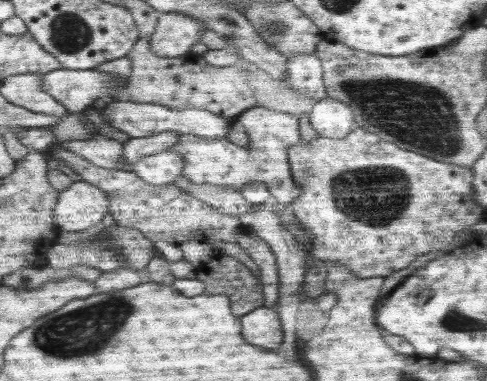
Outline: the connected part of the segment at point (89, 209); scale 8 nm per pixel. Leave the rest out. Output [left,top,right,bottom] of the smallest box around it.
[53,181,107,231]

